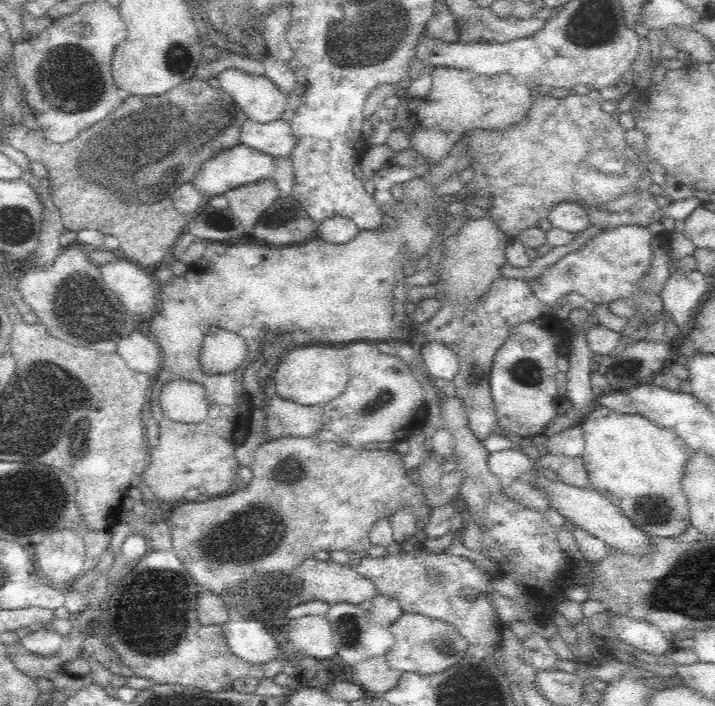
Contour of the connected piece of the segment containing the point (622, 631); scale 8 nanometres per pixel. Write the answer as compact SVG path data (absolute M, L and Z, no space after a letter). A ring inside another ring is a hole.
M628 617L610 619L613 625L611 632L616 633L618 639L644 652L661 656L672 651L670 641L665 638L656 626L645 621L638 621Z

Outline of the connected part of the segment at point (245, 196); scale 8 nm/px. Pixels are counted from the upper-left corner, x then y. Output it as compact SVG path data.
M272 177L241 184L225 192L230 215L235 218L236 224L244 224L246 230L250 230L250 226L279 197L279 194L278 185Z

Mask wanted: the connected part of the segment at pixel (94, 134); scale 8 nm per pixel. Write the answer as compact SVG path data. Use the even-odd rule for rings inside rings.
M194 76L187 82L182 82L182 85L174 87L174 90L166 92L166 94L153 97L138 96L138 98L134 98L133 95L124 95L124 102L114 112L111 112L110 116L104 117L93 125L89 125L87 129L81 130L74 140L70 140L62 145L47 140L40 128L29 129L23 124L8 125L1 140L14 147L17 151L27 154L30 162L41 162L45 166L48 171L47 178L49 179L50 198L52 204L56 206L62 215L61 219L66 230L78 232L84 229L94 229L102 232L104 235L111 234L119 240L120 246L118 249L124 252L121 257L126 258L128 262L132 262L139 267L154 266L156 268L160 262L171 260L170 256L177 238L182 232L187 230L186 220L184 220L185 215L175 209L171 199L172 193L181 184L192 182L194 174L196 174L196 171L205 160L208 160L214 154L218 154L218 152L222 152L222 150L226 150L226 148L232 148L232 146L240 144L240 127L246 119L246 113L240 109L240 106L234 102L234 99L230 98L228 93L224 93L220 87L214 88L207 81L205 82L201 78L198 78L198 76Z

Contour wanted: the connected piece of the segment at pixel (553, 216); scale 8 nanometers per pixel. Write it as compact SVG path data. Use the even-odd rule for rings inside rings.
M558 202L554 205L547 218L553 227L578 234L589 228L589 216L586 208L580 208L576 202Z

